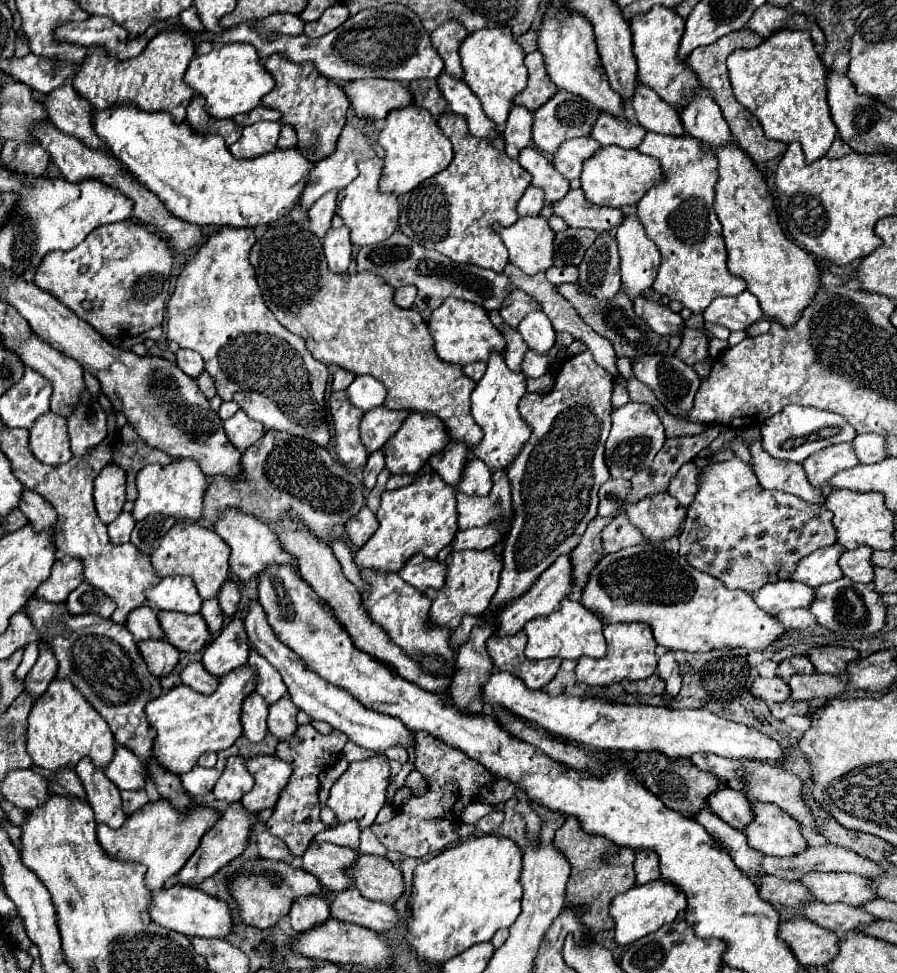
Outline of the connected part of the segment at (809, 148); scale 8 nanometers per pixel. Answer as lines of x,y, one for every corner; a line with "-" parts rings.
779,30
751,50
739,48
729,54
727,68
737,102
761,122
767,138
785,144
793,140
801,142
809,164
827,154
837,128
831,120
825,96
827,70
807,30

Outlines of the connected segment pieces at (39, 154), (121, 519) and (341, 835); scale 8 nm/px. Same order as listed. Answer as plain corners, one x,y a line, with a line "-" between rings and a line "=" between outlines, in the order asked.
7,140
1,150
1,162
15,168
17,172
21,170
23,174
31,176
43,176
49,164
49,154
43,150
39,140
35,140
31,146
27,142
11,142
=
121,512
111,524
109,524
109,538
113,544
125,544
129,542
131,530
135,526
135,520
129,512
=
347,822
347,824
335,824
335,826
319,832
313,840
357,849
360,843
360,834
361,830
359,830
357,822

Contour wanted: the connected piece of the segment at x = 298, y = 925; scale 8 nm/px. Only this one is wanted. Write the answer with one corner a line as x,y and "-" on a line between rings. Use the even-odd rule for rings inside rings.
303,896
293,904
289,918
291,918
293,932
303,934
327,922
331,914
329,914
329,906
323,896

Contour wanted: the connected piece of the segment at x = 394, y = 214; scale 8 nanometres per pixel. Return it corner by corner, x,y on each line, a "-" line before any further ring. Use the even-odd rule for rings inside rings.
381,158
359,162
357,168
359,168
359,176
343,190
343,198
339,202
337,214
343,218
345,226
351,228
351,242
357,246
369,246
387,240
395,232
399,224
399,202
395,194
379,192
379,178
383,168

